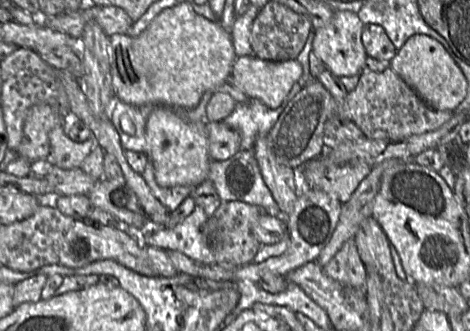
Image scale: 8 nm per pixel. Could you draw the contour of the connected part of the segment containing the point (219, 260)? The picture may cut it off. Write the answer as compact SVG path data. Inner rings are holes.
M222 202L204 226L204 234L218 266L237 269L252 263L261 247L261 243L254 236L254 223L263 213L259 207L244 202Z

